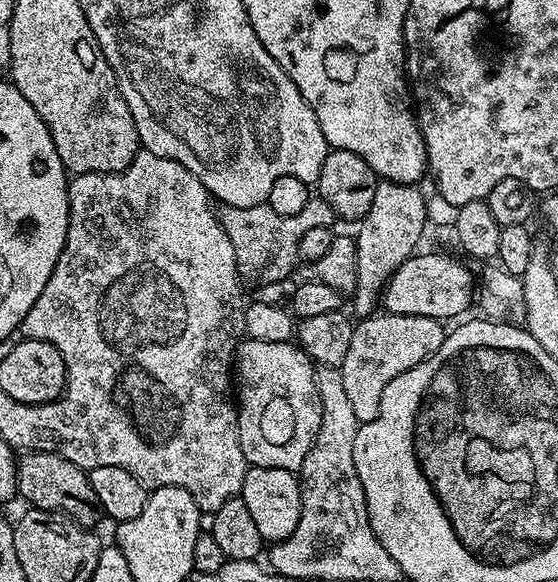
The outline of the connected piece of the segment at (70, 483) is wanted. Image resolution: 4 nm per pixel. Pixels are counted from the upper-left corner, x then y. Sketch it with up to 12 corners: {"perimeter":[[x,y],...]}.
{"perimeter":[[30,451],[16,464],[29,508],[95,528],[100,502],[88,472]]}

